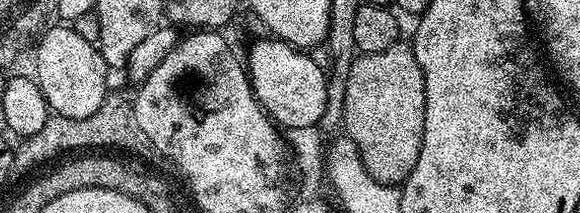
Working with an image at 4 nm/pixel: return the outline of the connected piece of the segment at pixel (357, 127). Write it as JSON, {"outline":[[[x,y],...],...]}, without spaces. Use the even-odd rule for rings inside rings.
{"outline":[[[397,41],[382,53],[357,54],[346,77],[342,131],[358,149],[370,177],[385,185],[403,184],[418,161],[425,121],[424,78],[411,42]]]}

